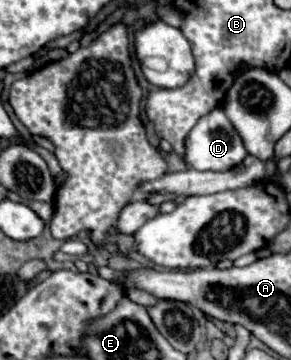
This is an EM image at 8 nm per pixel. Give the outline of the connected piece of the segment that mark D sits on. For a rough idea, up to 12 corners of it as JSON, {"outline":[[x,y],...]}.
{"outline":[[222,106],[186,138],[186,164],[224,172],[246,158]]}

